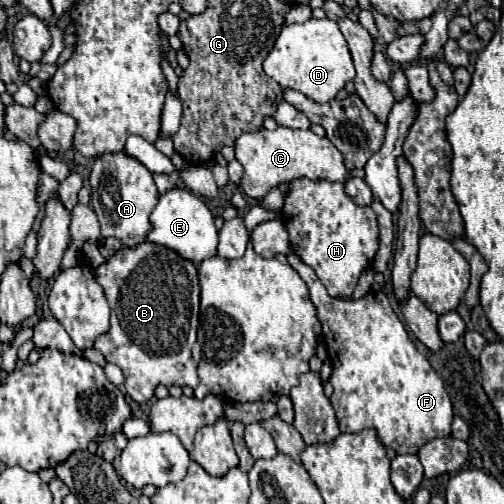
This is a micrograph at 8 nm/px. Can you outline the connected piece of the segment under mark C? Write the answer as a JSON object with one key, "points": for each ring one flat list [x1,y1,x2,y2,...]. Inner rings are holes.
{"points":[[278,126,272,132,262,128,258,132,242,134,236,142,236,160,244,166,240,186,244,194,254,200,262,200,280,182,290,182,296,178,332,180,332,182,348,180,344,156,328,138,320,138,312,130,292,130]]}

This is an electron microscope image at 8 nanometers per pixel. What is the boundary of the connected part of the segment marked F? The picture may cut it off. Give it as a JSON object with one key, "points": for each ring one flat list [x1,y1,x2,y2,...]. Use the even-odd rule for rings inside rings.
{"points":[[294,252,288,254,290,266,302,276,302,280,310,288,310,298,318,310,318,320,322,322,322,334,328,358,332,362,332,378,330,384,334,386,334,394,330,396,332,408,336,412,340,432,356,434,360,430,376,430,378,440,392,448,396,454,412,454,418,452,420,446,434,438,442,438,450,434,450,424,454,418,450,394,444,388,442,378,418,352,416,344,408,336,404,324,392,310,384,292,368,292,366,296,352,300,352,298,332,298,328,296,324,284,318,280,314,270,306,266]]}

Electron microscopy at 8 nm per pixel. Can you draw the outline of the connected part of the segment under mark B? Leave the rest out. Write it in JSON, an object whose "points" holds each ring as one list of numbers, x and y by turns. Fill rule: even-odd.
{"points":[[144,242,138,248,120,248,114,256,108,258,106,264,94,270,94,276,106,290,112,316,110,330,102,334,94,348,100,350,106,362,112,362,122,368,126,382,124,388,138,404,144,404,154,398,154,388,158,384,170,386,190,386,196,388,200,378,196,374,196,362,192,360,192,346,196,342,198,330,198,306,200,306,200,286,198,286,198,270,192,262,180,258,174,250,158,246,154,242]]}

